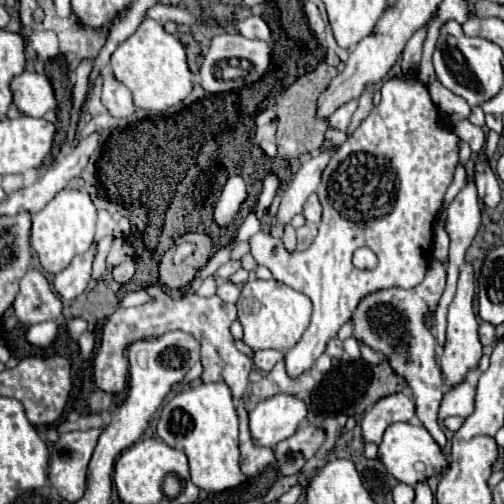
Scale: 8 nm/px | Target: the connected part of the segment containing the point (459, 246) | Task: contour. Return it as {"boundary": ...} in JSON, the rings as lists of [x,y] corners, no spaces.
{"boundary":[[[467,183],[465,189],[459,191],[459,195],[453,199],[453,203],[447,209],[447,217],[445,217],[445,231],[449,235],[449,267],[447,267],[447,287],[445,293],[439,301],[439,309],[435,313],[435,335],[437,335],[436,355],[441,356],[446,341],[447,327],[447,307],[453,301],[455,295],[455,283],[457,283],[457,275],[459,275],[459,267],[465,261],[465,253],[473,241],[473,237],[477,235],[477,229],[481,225],[481,207],[479,207],[479,199],[477,199],[477,189],[473,183]]]}

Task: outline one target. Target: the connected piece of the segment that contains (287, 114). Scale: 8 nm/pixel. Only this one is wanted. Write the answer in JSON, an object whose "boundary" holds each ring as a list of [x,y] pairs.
{"boundary":[[[319,63],[315,71],[299,77],[289,89],[285,89],[277,99],[277,149],[279,155],[293,159],[303,153],[311,153],[313,149],[319,149],[325,141],[327,121],[315,119],[317,109],[317,97],[325,91],[325,85],[337,75],[335,67],[329,67],[327,63]]]}

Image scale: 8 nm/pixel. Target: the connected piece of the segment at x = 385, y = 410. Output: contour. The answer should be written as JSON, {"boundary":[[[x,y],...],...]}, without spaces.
{"boundary":[[[395,393],[377,401],[377,405],[369,407],[363,415],[361,429],[363,439],[371,443],[381,443],[383,431],[395,421],[409,421],[415,415],[413,399],[405,393]]]}

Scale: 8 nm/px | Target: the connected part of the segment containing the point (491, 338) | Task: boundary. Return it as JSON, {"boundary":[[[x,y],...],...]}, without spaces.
{"boundary":[[[481,323],[479,339],[481,339],[483,345],[493,345],[495,343],[495,327],[489,325],[489,323]]]}

